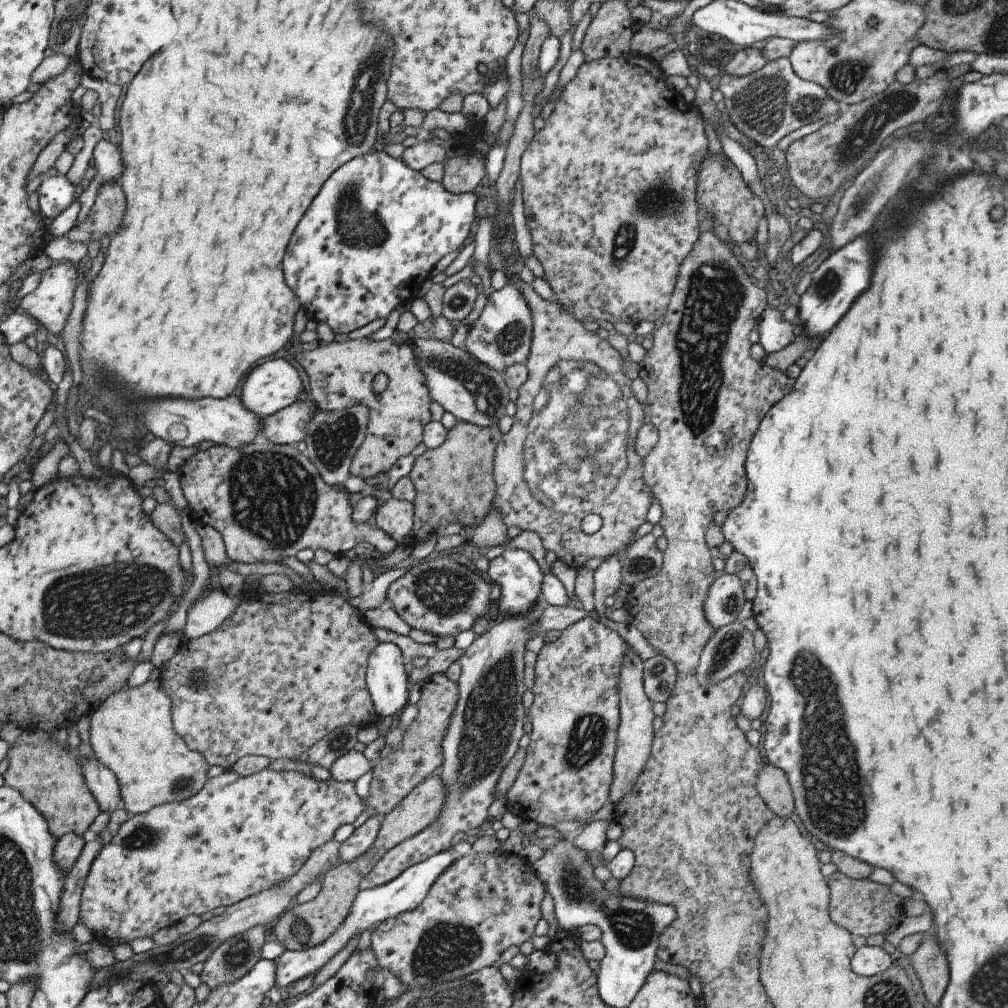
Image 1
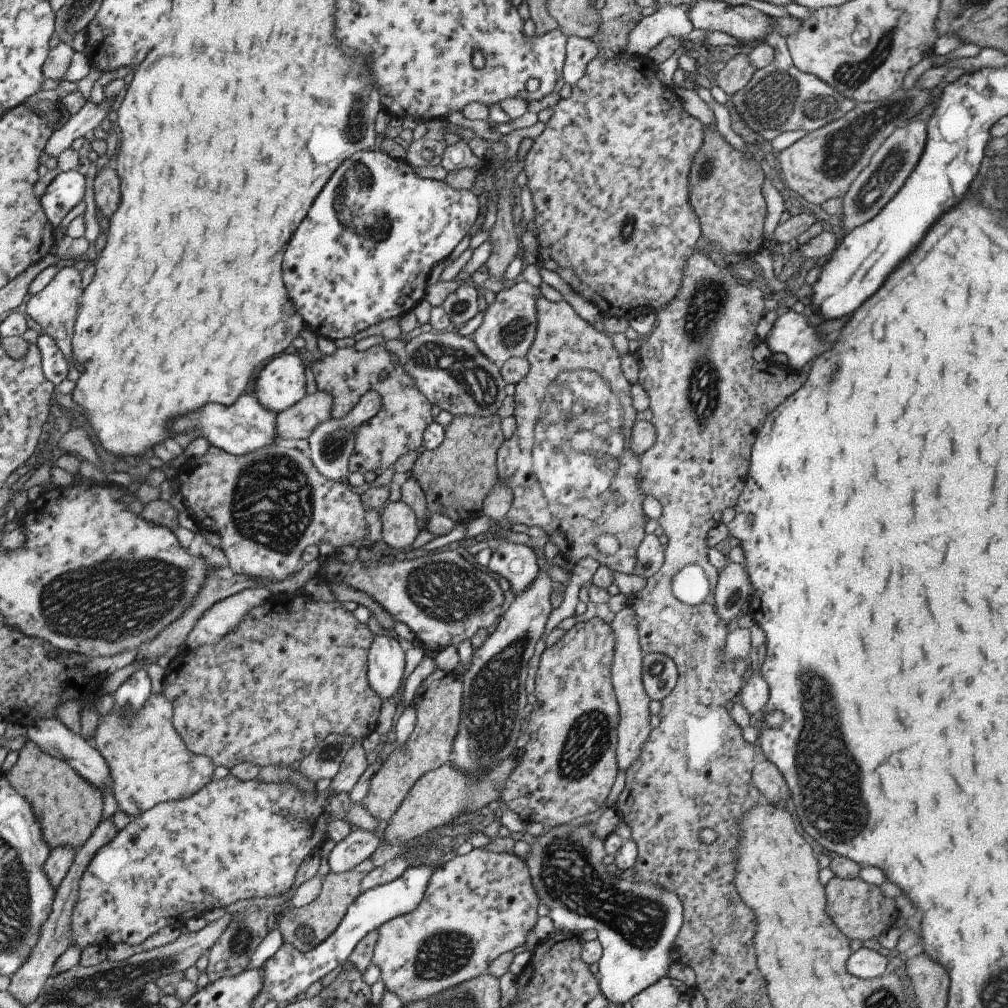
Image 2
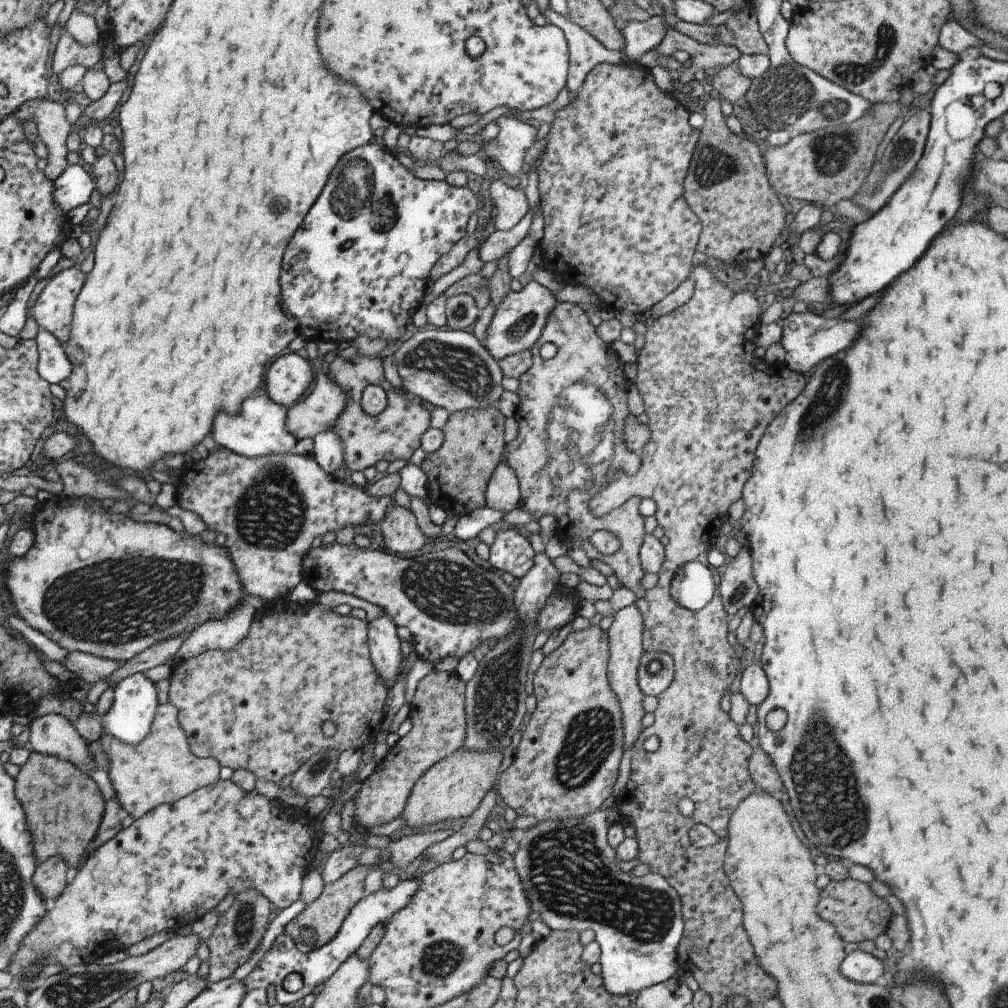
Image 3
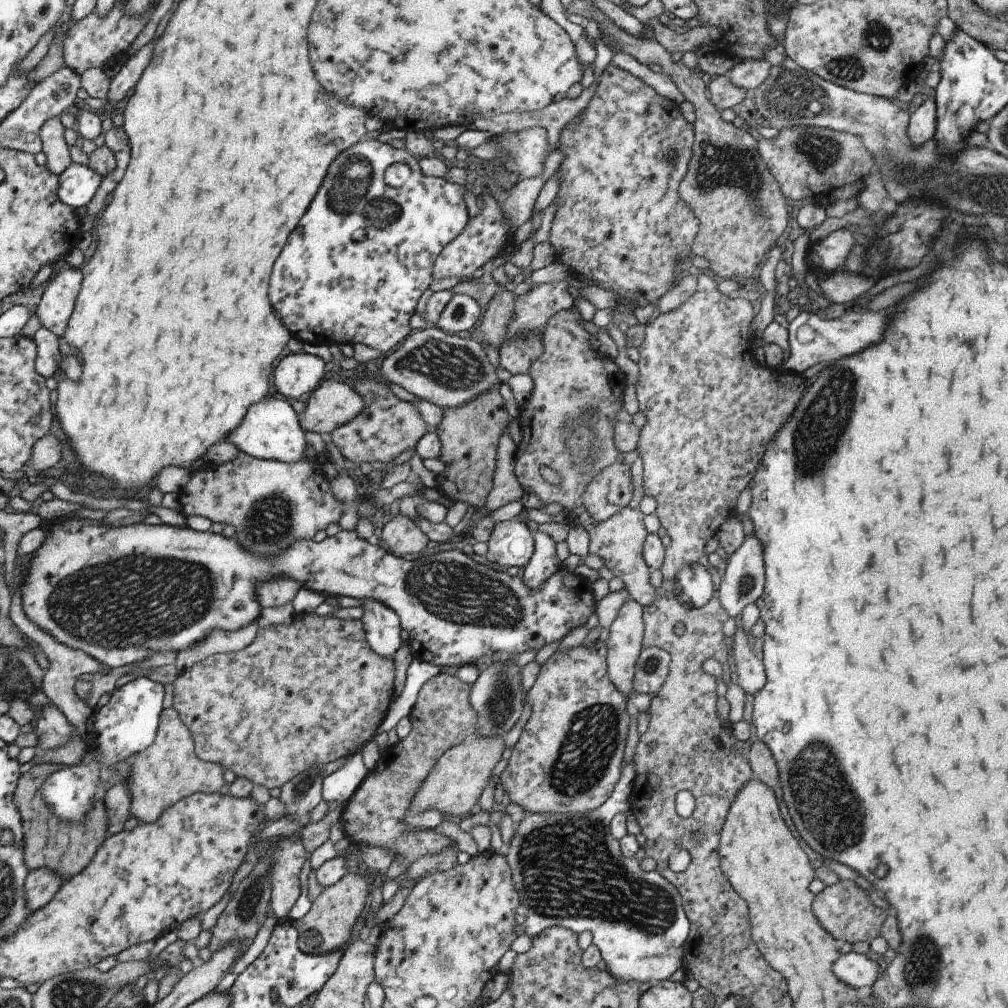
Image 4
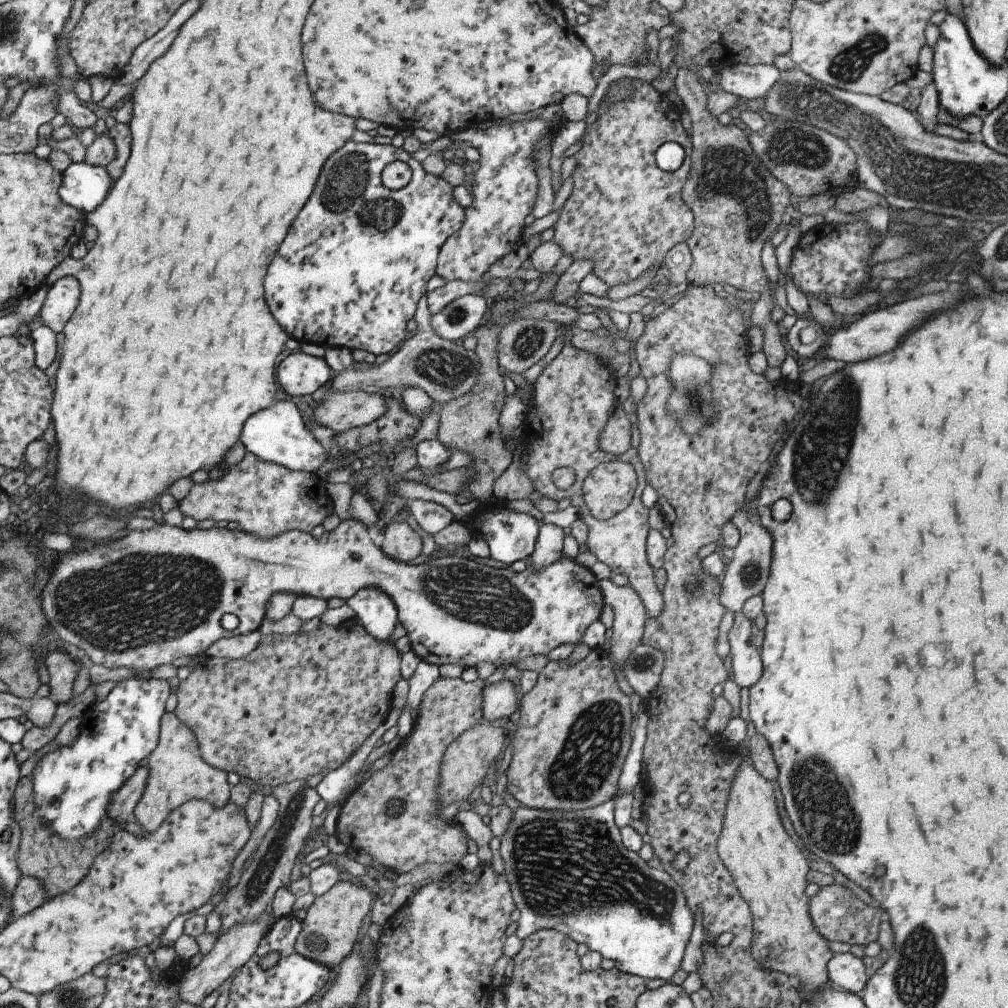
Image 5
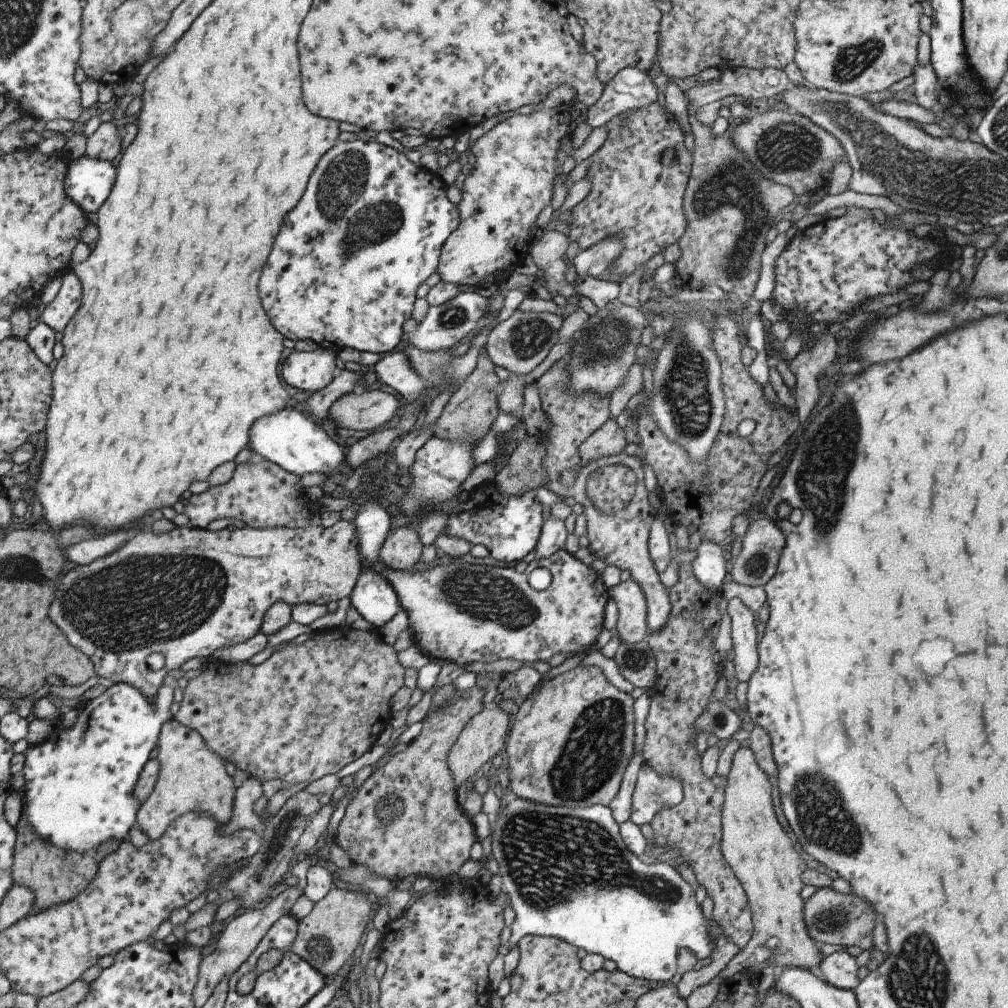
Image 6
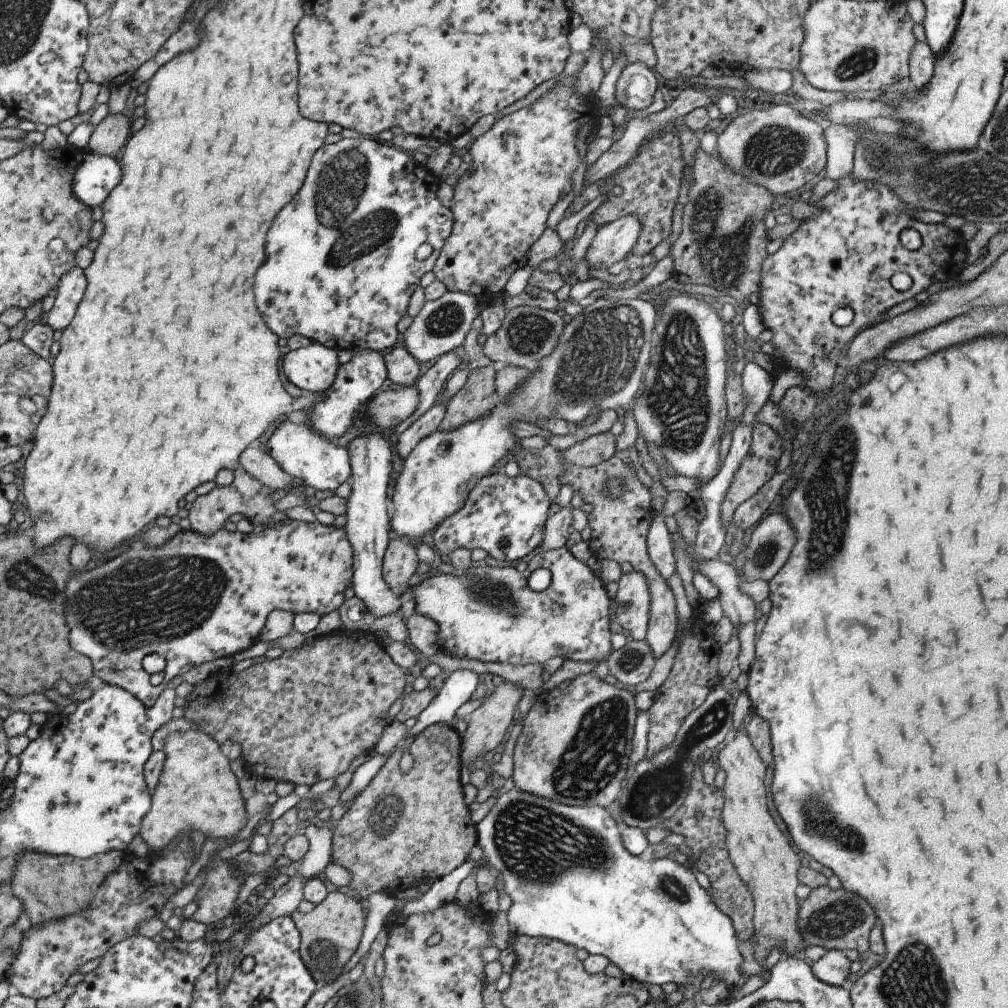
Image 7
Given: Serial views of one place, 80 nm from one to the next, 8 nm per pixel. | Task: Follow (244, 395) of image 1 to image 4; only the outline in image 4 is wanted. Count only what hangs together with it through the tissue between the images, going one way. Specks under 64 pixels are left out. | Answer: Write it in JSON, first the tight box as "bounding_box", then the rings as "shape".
{"bounding_box":[271,353,329,399],"shape":[[[289,353],[273,368],[271,381],[281,396],[297,399],[317,388],[325,379],[327,368],[329,366],[319,356]]]}

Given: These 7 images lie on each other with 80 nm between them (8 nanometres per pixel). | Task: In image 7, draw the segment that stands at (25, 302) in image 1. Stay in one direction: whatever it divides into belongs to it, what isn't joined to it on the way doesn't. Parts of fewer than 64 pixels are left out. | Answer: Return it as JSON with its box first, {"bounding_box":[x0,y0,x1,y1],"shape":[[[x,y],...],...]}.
{"bounding_box":[45,266,85,331],"shape":[[[73,266],[57,281],[53,305],[45,314],[45,322],[53,331],[65,328],[73,318],[77,302],[81,300],[81,294],[85,290],[85,278],[81,272],[79,267]]]}

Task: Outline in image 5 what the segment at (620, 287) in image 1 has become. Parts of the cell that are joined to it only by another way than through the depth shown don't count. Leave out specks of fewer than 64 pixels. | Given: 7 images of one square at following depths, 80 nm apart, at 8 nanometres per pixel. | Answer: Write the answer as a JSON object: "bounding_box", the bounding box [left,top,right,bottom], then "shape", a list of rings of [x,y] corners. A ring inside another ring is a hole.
{"bounding_box":[551,79,693,287],"shape":[[[633,79],[630,84],[634,87],[630,97],[625,97],[627,96],[626,88],[615,86],[613,83],[609,85],[609,104],[605,107],[605,110],[601,107],[599,114],[597,114],[597,120],[595,120],[595,122],[589,126],[589,130],[585,130],[583,135],[578,139],[579,142],[581,142],[581,148],[575,152],[575,168],[573,168],[571,174],[573,177],[571,178],[571,186],[573,188],[571,188],[571,194],[569,194],[569,198],[567,198],[563,204],[559,216],[557,216],[557,222],[555,222],[553,226],[553,238],[551,239],[555,244],[559,244],[559,248],[563,250],[562,255],[567,254],[567,256],[571,256],[573,260],[589,260],[589,258],[591,258],[591,262],[593,262],[593,270],[591,270],[591,273],[595,274],[599,280],[605,282],[609,287],[629,284],[629,282],[633,282],[637,276],[641,276],[645,270],[655,268],[655,266],[661,267],[663,265],[665,253],[672,246],[675,246],[675,244],[681,242],[685,243],[685,240],[687,240],[689,234],[691,234],[691,230],[693,230],[693,214],[681,199],[681,188],[683,184],[685,184],[685,180],[687,180],[689,174],[692,152],[691,144],[689,143],[689,135],[685,132],[685,128],[683,128],[680,122],[681,111],[667,99],[667,94],[657,93],[649,83]],[[665,142],[677,143],[685,153],[681,166],[679,166],[677,170],[673,170],[673,172],[663,172],[659,170],[655,164],[655,151]]]}

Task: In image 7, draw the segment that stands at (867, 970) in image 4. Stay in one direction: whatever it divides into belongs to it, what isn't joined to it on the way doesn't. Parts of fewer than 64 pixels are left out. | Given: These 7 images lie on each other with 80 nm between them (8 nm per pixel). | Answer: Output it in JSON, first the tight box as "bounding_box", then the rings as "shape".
{"bounding_box":[810,949,851,987],"shape":[[[830,949],[810,967],[811,972],[825,984],[847,987],[847,975],[851,962],[841,950]]]}

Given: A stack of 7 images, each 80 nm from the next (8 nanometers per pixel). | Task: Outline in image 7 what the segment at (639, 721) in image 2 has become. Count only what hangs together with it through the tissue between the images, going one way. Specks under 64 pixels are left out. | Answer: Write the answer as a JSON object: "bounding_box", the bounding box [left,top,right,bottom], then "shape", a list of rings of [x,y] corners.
{"bounding_box":[614,571,650,641],"shape":[[[636,571],[623,574],[617,581],[614,596],[616,601],[616,622],[629,634],[633,641],[646,638],[650,596],[644,575]]]}

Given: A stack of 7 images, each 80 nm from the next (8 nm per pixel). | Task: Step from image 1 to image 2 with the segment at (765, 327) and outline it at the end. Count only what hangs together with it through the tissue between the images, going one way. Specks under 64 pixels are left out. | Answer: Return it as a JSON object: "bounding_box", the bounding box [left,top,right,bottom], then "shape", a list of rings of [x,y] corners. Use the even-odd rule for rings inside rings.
{"bounding_box":[764,310,821,372],"shape":[[[781,310],[766,334],[764,344],[771,353],[787,356],[787,365],[792,370],[801,372],[801,364],[805,364],[817,350],[821,340],[813,334],[813,328],[807,326],[805,316],[791,310]],[[801,340],[803,340],[803,358],[801,358]]]}

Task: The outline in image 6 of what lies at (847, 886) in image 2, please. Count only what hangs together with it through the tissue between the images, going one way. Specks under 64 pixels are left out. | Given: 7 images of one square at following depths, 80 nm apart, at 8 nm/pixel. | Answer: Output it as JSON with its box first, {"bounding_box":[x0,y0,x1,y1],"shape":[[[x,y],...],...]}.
{"bounding_box":[803,887,875,950],"shape":[[[819,887],[804,902],[803,918],[808,935],[821,944],[842,944],[843,946],[858,946],[861,950],[871,950],[872,928],[875,924],[875,912],[853,894],[843,894],[829,887]]]}

